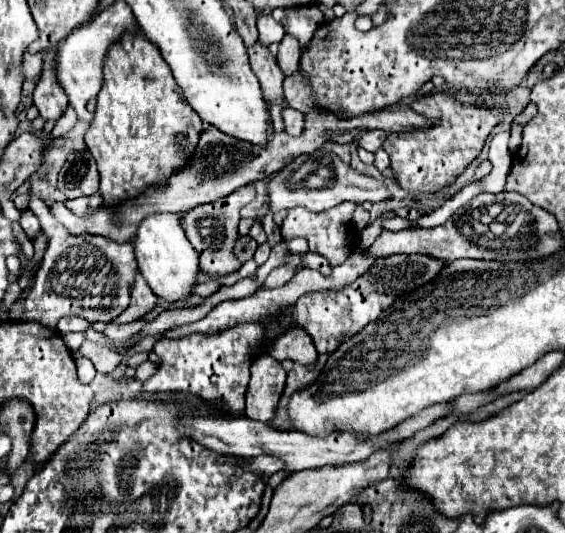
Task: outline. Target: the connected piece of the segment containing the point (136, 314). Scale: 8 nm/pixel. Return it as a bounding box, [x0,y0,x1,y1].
[114,273,156,323]

